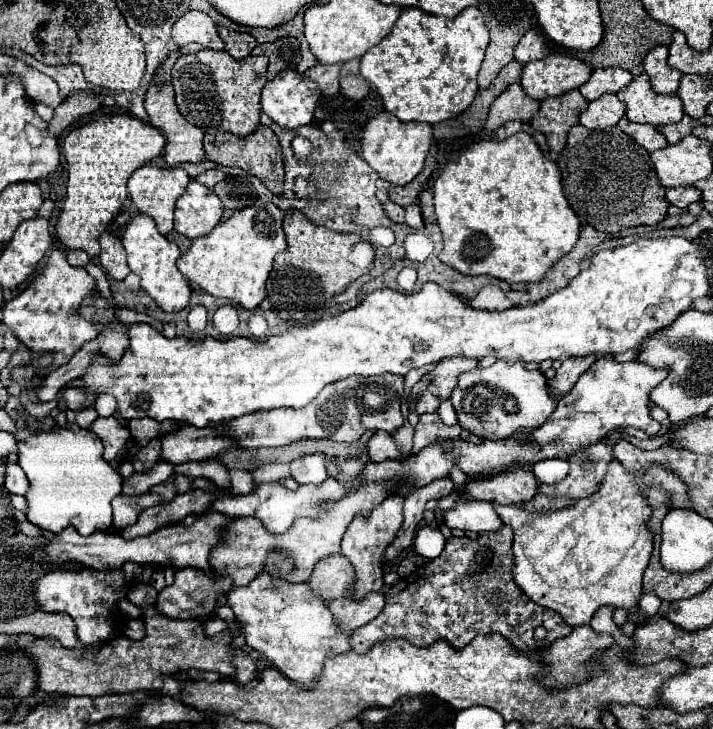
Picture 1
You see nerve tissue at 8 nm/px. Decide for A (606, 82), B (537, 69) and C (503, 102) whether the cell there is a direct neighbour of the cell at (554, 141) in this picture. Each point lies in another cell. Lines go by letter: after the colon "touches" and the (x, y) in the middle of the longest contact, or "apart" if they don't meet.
A: touches (582, 95)
B: touches (560, 94)
C: touches (536, 112)

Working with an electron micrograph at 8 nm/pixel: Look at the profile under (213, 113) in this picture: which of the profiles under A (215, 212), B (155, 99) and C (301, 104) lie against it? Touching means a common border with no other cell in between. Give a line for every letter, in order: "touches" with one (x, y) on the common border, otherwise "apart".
A: apart
B: touches (178, 106)
C: touches (260, 96)

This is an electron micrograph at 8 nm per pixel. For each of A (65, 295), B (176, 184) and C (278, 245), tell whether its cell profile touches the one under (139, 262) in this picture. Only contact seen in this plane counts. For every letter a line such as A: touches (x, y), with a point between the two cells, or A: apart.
A: apart
B: touches (154, 223)
C: touches (181, 273)

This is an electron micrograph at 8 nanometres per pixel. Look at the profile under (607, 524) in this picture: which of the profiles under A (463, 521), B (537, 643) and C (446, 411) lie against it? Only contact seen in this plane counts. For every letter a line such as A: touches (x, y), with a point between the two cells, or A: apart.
A: touches (497, 513)
B: touches (523, 589)
C: apart

